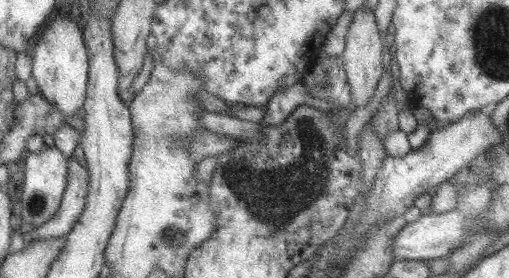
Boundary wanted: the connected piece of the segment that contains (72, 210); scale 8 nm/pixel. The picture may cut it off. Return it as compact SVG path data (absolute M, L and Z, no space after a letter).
M67 156L67 160L66 188L64 188L59 207L48 222L33 229L34 239L64 237L84 208L89 188L89 172L76 160L75 156Z

